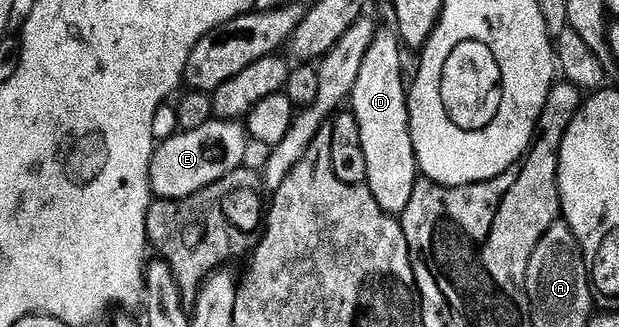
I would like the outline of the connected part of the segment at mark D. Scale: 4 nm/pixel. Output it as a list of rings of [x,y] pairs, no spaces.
[[[391,27],[380,28],[369,51],[365,51],[365,63],[361,63],[361,75],[357,75],[349,102],[357,127],[361,127],[361,147],[365,150],[367,164],[367,190],[373,199],[377,199],[381,211],[392,215],[402,215],[405,207],[409,207],[413,187],[420,176],[407,110],[409,89],[405,81],[403,85],[403,53],[405,49],[398,32]]]

